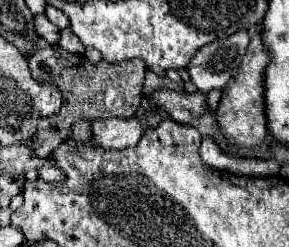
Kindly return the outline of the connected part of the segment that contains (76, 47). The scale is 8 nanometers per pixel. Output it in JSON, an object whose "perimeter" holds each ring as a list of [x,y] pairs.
{"perimeter":[[[63,29],[63,31],[61,31],[59,47],[63,47],[63,49],[65,49],[65,51],[69,51],[69,53],[79,53],[79,55],[83,55],[83,53],[85,53],[83,43],[79,43],[79,37],[77,37],[71,29]]]}

